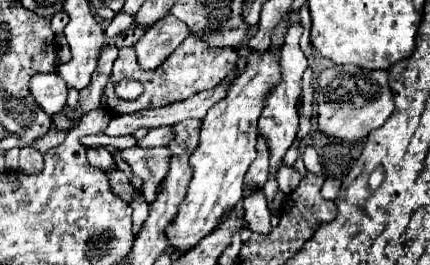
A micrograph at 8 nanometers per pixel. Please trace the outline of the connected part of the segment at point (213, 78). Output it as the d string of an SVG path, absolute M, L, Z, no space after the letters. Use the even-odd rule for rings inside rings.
M193 34L185 42L181 42L177 52L173 52L173 56L169 56L165 60L165 64L161 64L161 68L157 68L153 72L145 72L145 70L137 68L137 58L135 58L133 48L121 48L119 56L113 64L111 78L105 86L107 106L109 106L111 112L129 114L129 112L135 112L135 110L143 110L145 106L167 106L175 100L185 100L189 96L195 96L197 92L215 88L227 76L227 72L235 70L235 62L237 62L237 52L233 48L209 48L207 44L201 44L201 40L197 40L197 36L193 36ZM121 80L141 82L145 86L143 94L137 100L119 98L115 94L115 84L121 82Z

